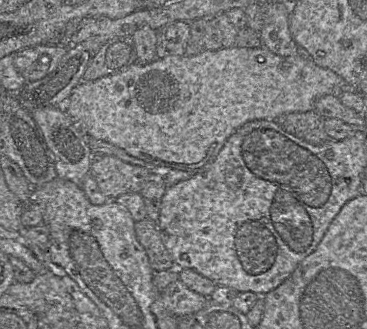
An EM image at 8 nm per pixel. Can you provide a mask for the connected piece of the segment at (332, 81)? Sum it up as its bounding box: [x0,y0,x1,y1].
[63,46,347,172]

